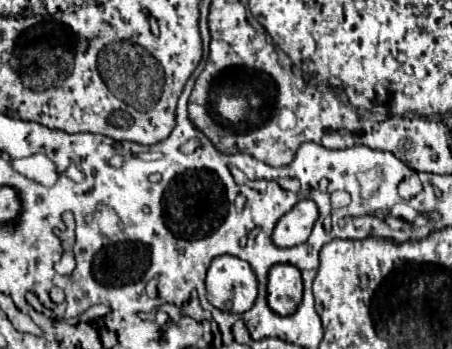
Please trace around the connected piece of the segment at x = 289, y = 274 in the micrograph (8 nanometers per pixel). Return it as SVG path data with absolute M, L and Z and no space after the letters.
M276 264L268 274L268 306L280 314L288 316L296 312L302 302L302 276L292 264Z

